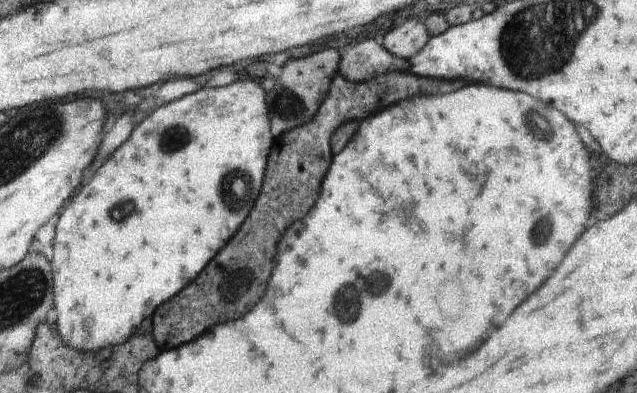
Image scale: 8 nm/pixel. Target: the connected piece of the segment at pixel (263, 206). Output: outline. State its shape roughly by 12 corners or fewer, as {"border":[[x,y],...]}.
{"border":[[337,73],[315,116],[275,139],[239,238],[153,314],[161,350],[241,318],[285,230],[315,206],[345,122],[450,81]]}

